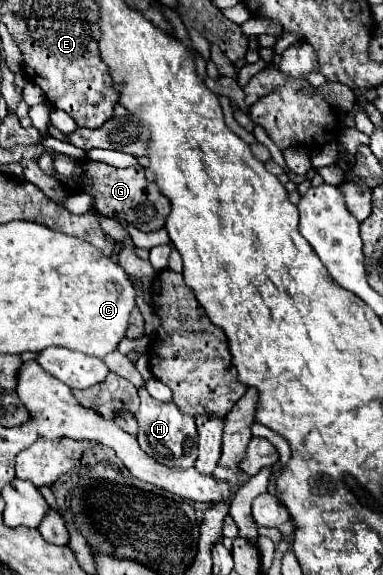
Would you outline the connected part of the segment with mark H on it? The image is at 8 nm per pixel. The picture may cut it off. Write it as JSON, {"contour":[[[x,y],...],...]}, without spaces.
{"contour":[[[139,389],[141,397],[141,407],[135,413],[139,421],[139,445],[141,449],[151,455],[157,463],[163,463],[167,467],[193,467],[197,459],[197,429],[195,429],[195,419],[191,415],[183,415],[177,405],[171,403],[161,403],[153,399],[147,389]]]}

